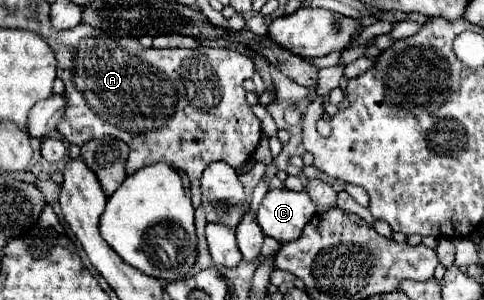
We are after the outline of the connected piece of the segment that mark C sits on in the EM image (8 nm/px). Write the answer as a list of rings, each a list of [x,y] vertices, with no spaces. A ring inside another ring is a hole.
[[[273,189],[265,195],[257,211],[257,221],[267,237],[277,239],[279,243],[289,243],[301,235],[301,229],[313,215],[315,205],[305,191]]]

